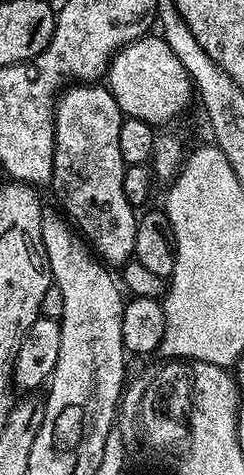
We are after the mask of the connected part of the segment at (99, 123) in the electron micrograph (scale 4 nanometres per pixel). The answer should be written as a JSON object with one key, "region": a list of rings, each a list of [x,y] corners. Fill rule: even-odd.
{"region":[[[76,83],[58,95],[51,189],[62,211],[111,266],[121,266],[132,257],[137,231],[136,209],[123,192],[126,164],[120,155],[119,133],[124,119],[118,102],[104,85]]]}

